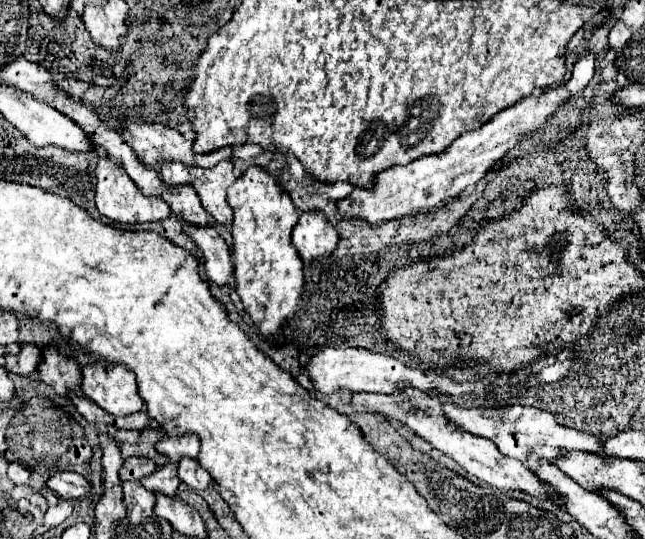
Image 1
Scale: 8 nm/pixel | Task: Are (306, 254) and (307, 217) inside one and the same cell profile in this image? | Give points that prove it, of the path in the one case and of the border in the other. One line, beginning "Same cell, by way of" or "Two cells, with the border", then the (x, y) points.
Same cell, by way of (310, 246), (311, 218)

